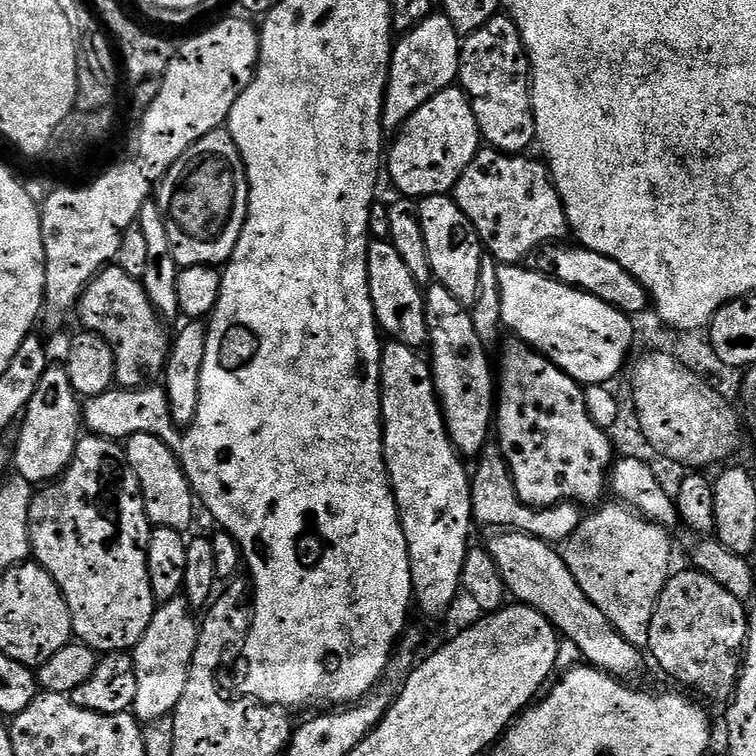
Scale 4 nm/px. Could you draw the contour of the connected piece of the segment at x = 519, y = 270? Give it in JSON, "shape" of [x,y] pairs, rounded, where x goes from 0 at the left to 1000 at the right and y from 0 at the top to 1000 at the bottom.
{"shape":[[[661,349],[659,353],[659,384],[664,394],[664,430],[668,435],[677,438],[676,443],[687,450],[693,451],[702,460],[708,460],[717,467],[725,476],[731,476],[741,488],[747,492],[754,500],[763,503],[767,509],[776,511],[779,508],[803,509],[804,503],[810,503],[820,492],[820,485],[831,476],[831,464],[835,463],[836,455],[839,460],[839,451],[841,450],[841,437],[839,433],[837,419],[832,418],[829,413],[817,410],[812,405],[807,405],[802,399],[796,399],[796,394],[791,394],[779,386],[771,386],[767,381],[755,381],[737,370],[722,368],[713,357],[705,357],[702,353],[689,352],[688,349]]]}

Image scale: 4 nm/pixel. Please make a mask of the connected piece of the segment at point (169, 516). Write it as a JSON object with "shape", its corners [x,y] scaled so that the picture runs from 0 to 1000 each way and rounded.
{"shape":[[[184,571],[169,578],[164,587],[164,599],[172,611],[172,622],[177,622],[183,632],[197,694],[247,705],[254,687],[259,683],[262,667],[257,660],[254,640],[246,632],[243,619],[238,615],[238,604],[230,597],[229,589],[214,585],[204,574]]]}

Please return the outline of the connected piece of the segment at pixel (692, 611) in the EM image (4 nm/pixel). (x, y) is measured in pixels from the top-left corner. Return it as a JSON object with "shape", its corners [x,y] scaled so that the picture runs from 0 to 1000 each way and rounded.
{"shape":[[[909,755],[886,761],[869,790],[854,857],[881,893],[942,926],[962,929],[979,896],[991,811],[984,810],[985,795],[971,791],[966,780],[955,780],[944,765]]]}

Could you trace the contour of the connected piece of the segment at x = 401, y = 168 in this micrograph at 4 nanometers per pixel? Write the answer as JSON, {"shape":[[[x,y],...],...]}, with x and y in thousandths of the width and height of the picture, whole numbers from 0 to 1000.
{"shape":[[[599,114],[574,124],[522,176],[511,201],[511,233],[519,237],[528,258],[534,262],[586,259],[603,247],[606,235],[638,194],[632,161],[618,122]]]}

